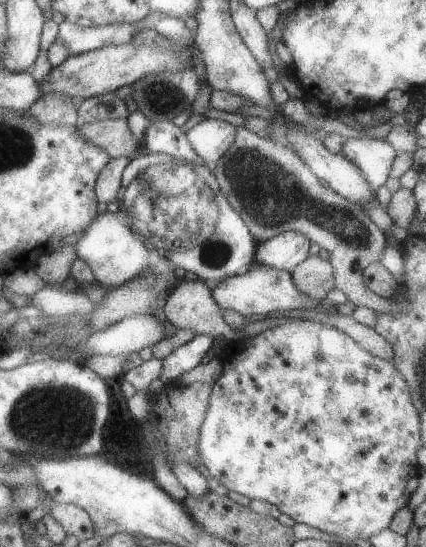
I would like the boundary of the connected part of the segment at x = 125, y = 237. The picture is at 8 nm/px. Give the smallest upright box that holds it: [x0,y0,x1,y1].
[76,211,149,287]

